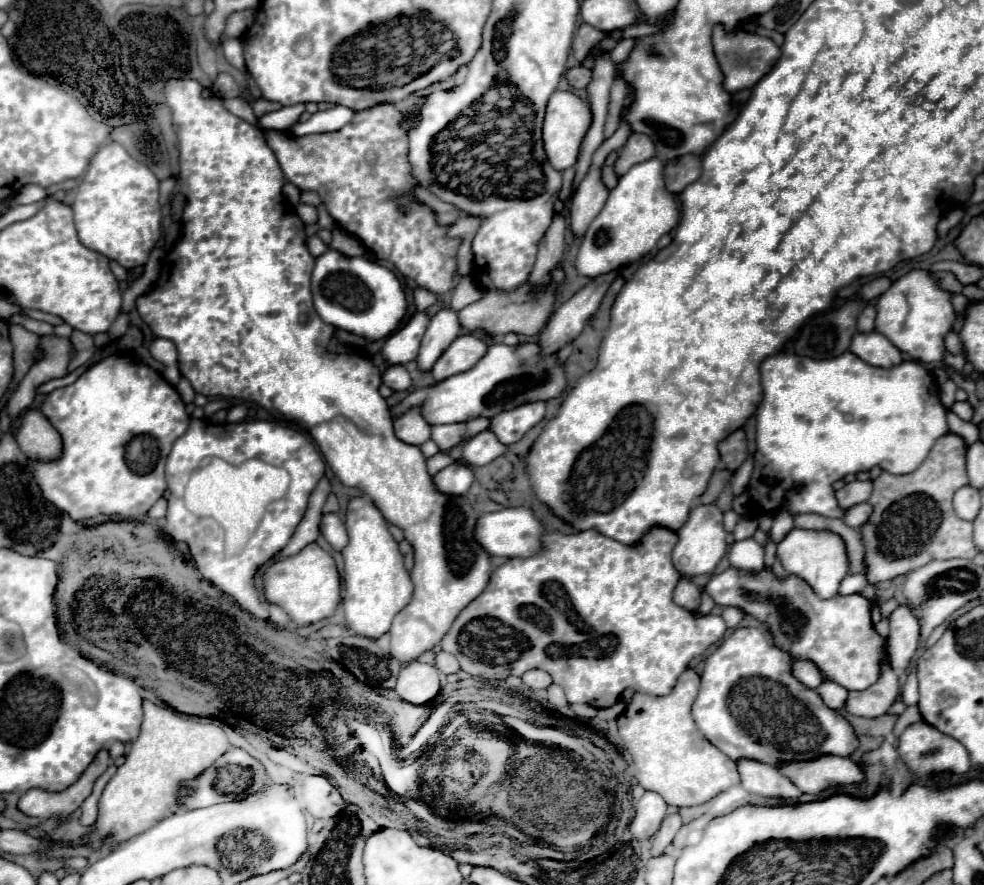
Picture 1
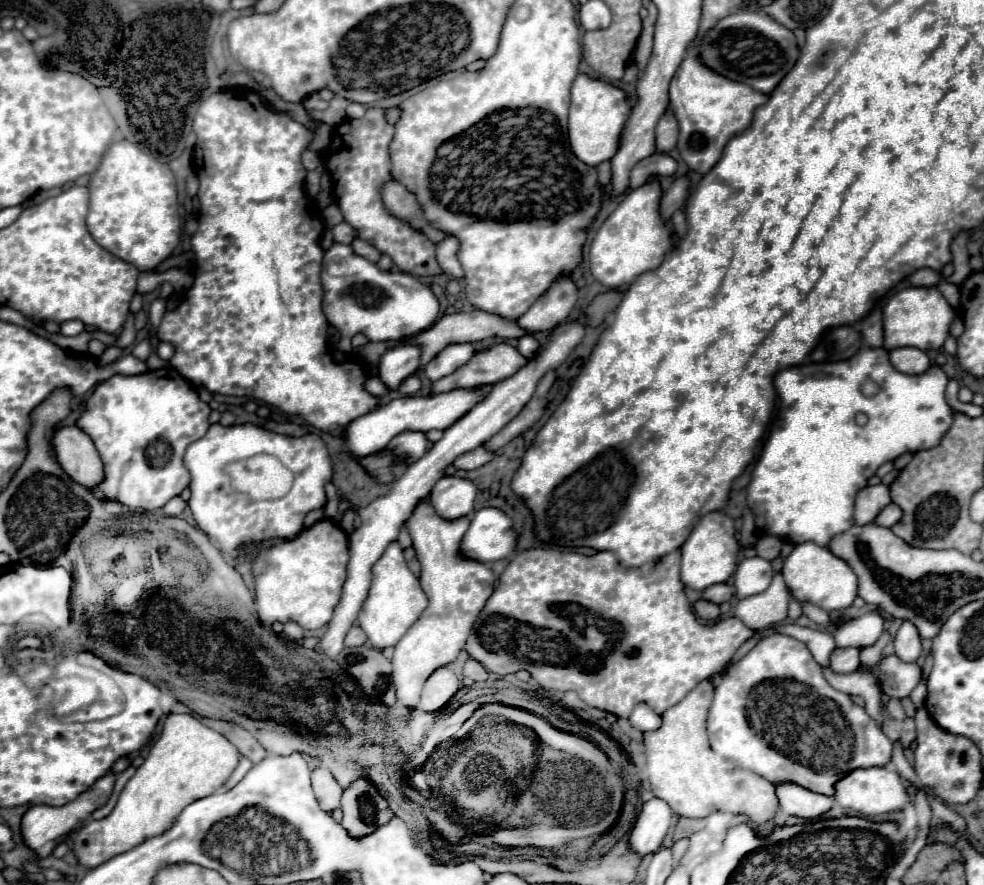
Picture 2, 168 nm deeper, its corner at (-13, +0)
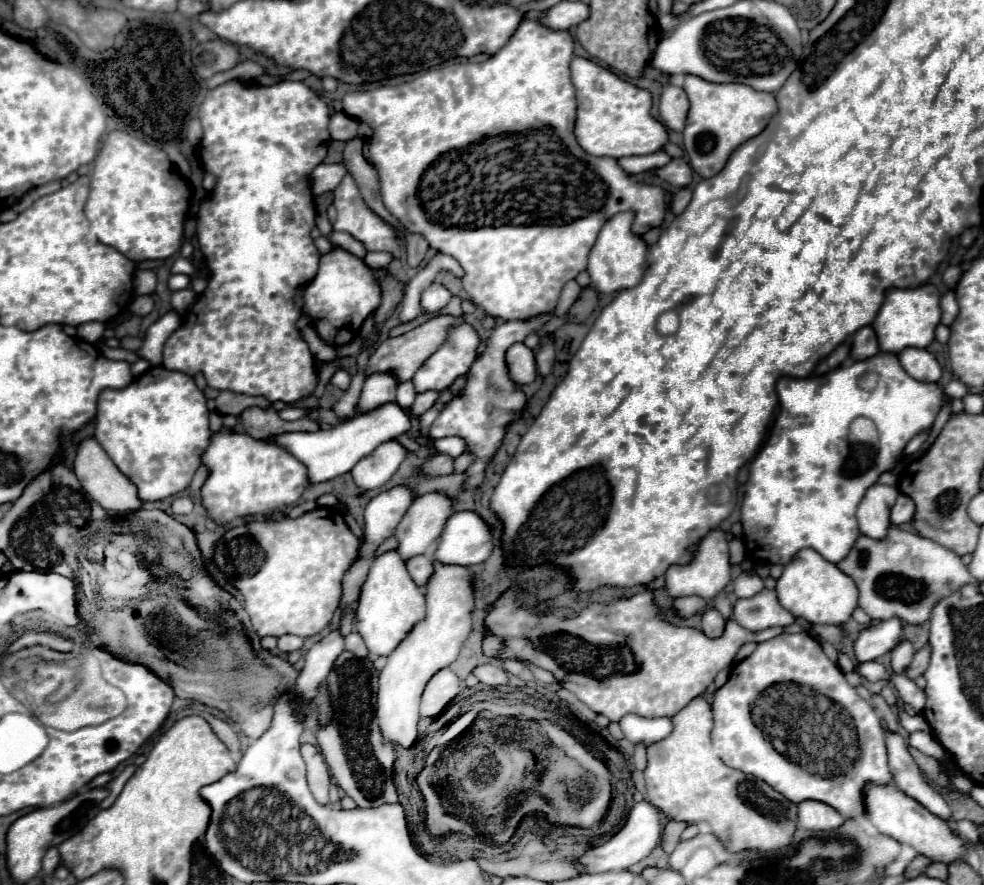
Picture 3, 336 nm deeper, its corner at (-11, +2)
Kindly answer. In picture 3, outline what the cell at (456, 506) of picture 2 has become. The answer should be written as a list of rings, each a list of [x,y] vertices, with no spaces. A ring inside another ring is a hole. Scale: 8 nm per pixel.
[[[428,493],[416,499],[396,527],[398,555],[408,561],[414,555],[430,553],[440,537],[446,519],[452,515],[452,503],[440,493]]]

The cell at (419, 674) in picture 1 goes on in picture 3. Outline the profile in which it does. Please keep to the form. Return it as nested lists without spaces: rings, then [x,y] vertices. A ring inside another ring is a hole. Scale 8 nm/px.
[[[448,667],[444,671],[438,671],[424,689],[420,717],[438,717],[460,691],[462,691],[460,679]]]

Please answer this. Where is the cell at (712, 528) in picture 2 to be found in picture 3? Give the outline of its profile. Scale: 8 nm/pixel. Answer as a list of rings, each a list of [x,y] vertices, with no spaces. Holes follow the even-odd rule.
[[[720,529],[710,531],[698,547],[698,553],[688,565],[674,565],[664,575],[664,591],[668,597],[688,597],[698,595],[702,599],[714,601],[716,595],[730,583],[730,561],[728,561],[728,541]]]

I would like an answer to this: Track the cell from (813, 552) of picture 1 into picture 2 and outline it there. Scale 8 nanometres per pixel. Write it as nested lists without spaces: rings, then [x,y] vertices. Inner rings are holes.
[[[812,541],[794,545],[792,553],[784,561],[782,575],[784,575],[786,587],[792,591],[792,595],[798,601],[810,601],[822,607],[824,611],[842,611],[850,607],[858,593],[858,579],[850,569],[850,565],[846,565],[846,561],[842,561],[840,557],[834,557],[830,549],[820,547]]]

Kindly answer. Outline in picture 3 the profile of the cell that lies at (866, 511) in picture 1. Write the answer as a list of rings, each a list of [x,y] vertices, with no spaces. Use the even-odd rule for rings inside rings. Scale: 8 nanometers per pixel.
[[[900,493],[896,505],[892,507],[892,523],[894,523],[894,525],[900,525],[900,523],[912,521],[914,511],[916,511],[916,505],[912,503],[912,499],[908,499],[908,495]]]

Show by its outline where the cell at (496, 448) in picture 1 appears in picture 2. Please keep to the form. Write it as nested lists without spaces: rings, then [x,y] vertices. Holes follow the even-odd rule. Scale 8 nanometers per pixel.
[[[482,445],[482,447],[474,449],[474,451],[468,451],[468,453],[460,455],[460,457],[454,461],[454,467],[456,467],[456,469],[478,469],[478,467],[490,463],[492,457],[494,457],[494,451],[490,451],[490,449],[486,449],[486,447]]]

